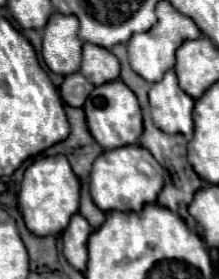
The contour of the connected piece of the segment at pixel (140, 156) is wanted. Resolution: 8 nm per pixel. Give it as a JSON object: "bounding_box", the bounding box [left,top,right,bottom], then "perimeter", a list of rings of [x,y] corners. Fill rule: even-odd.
{"bounding_box":[91,146,163,212],"perimeter":[[[121,146],[103,152],[91,170],[91,198],[103,212],[139,212],[145,204],[153,204],[163,188],[163,168],[143,146]]]}

